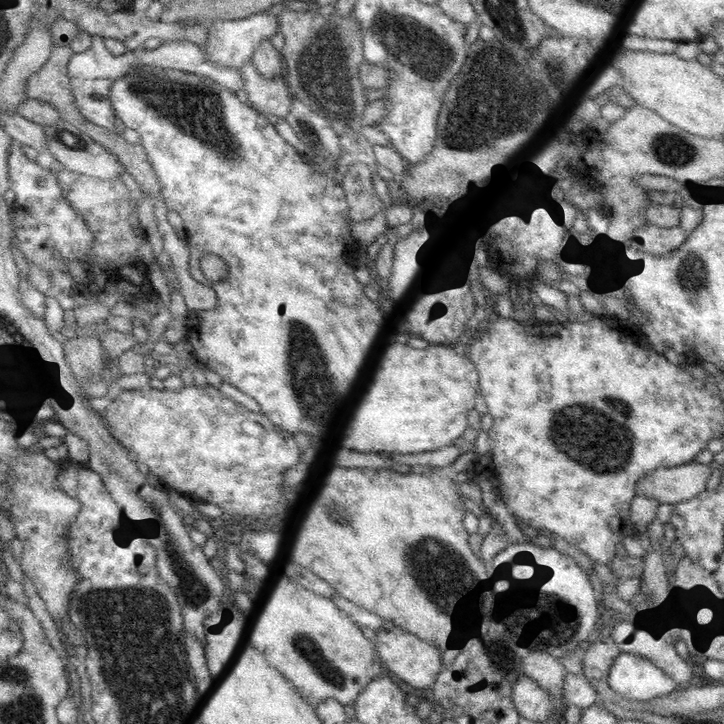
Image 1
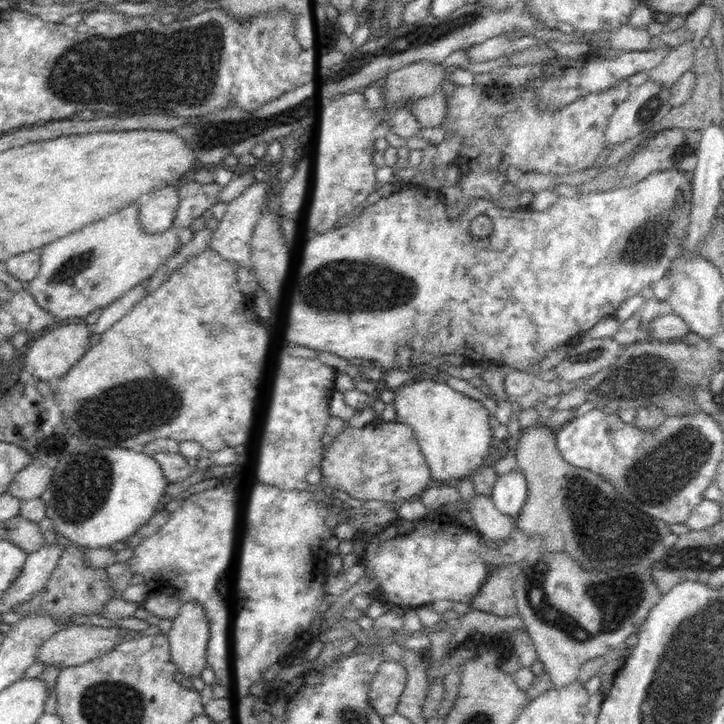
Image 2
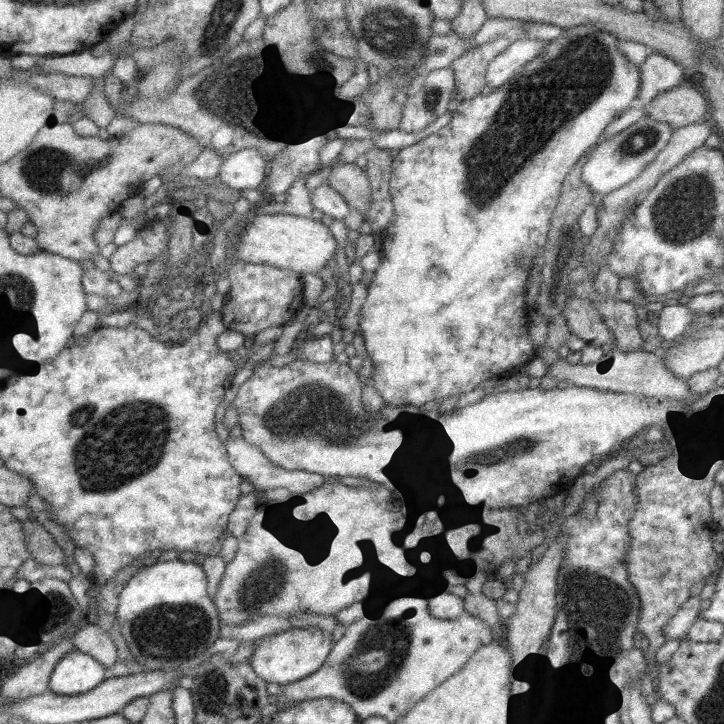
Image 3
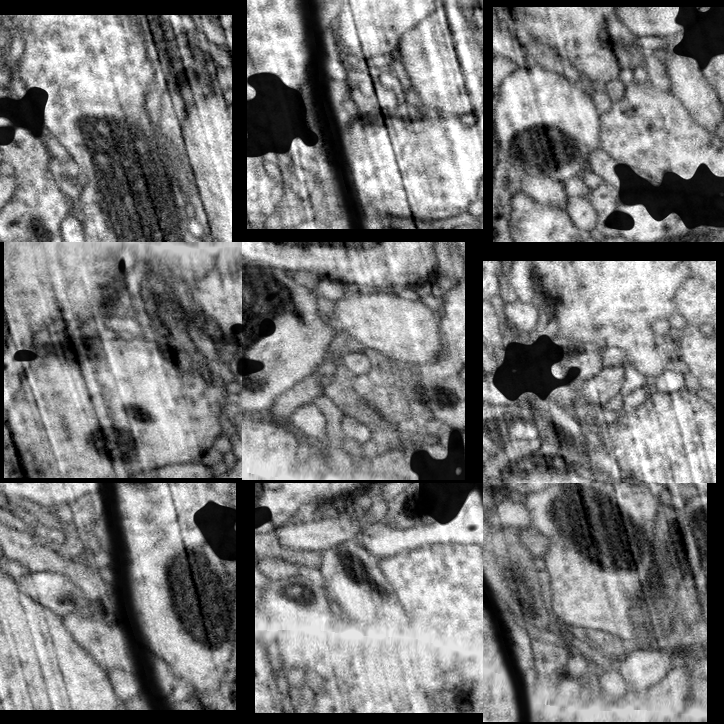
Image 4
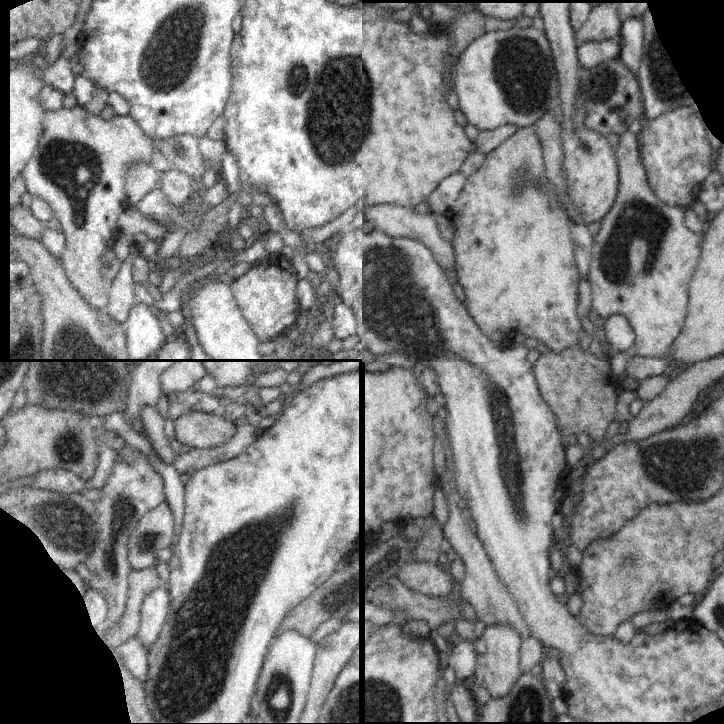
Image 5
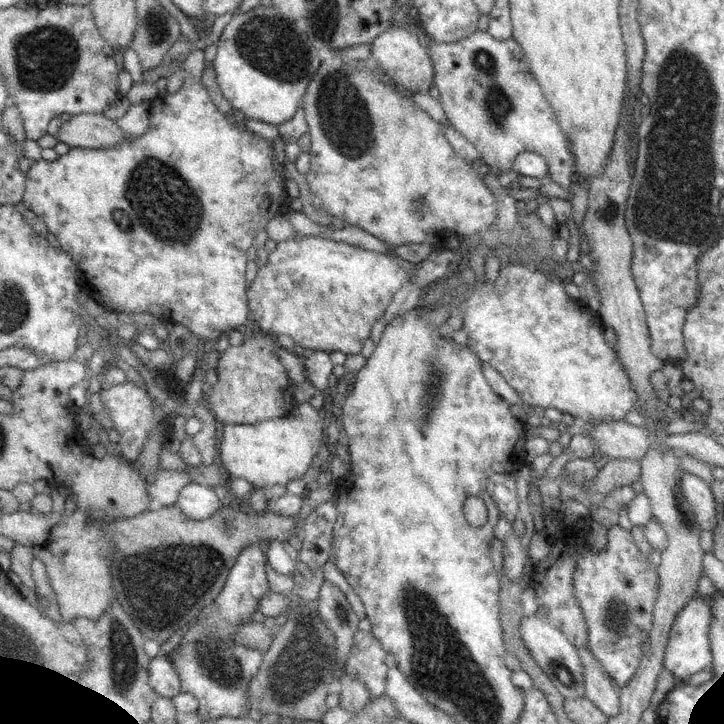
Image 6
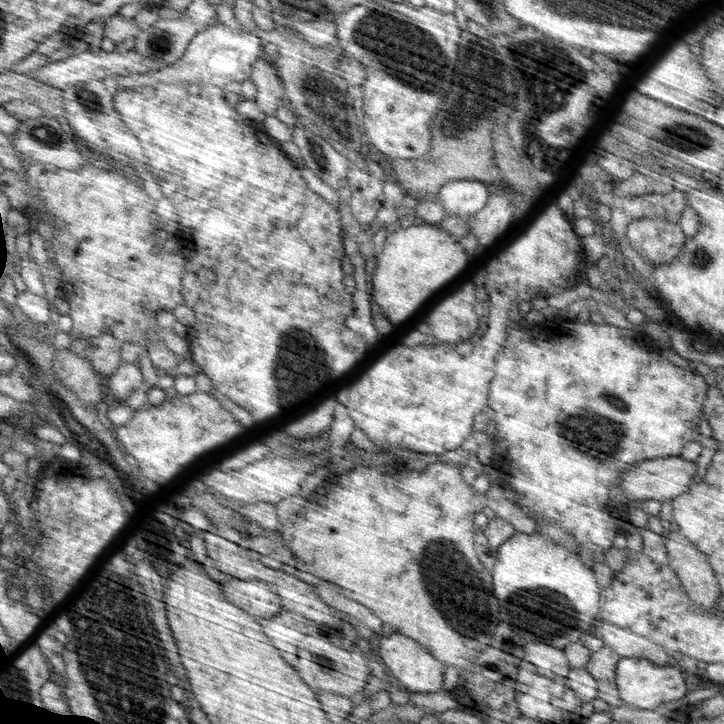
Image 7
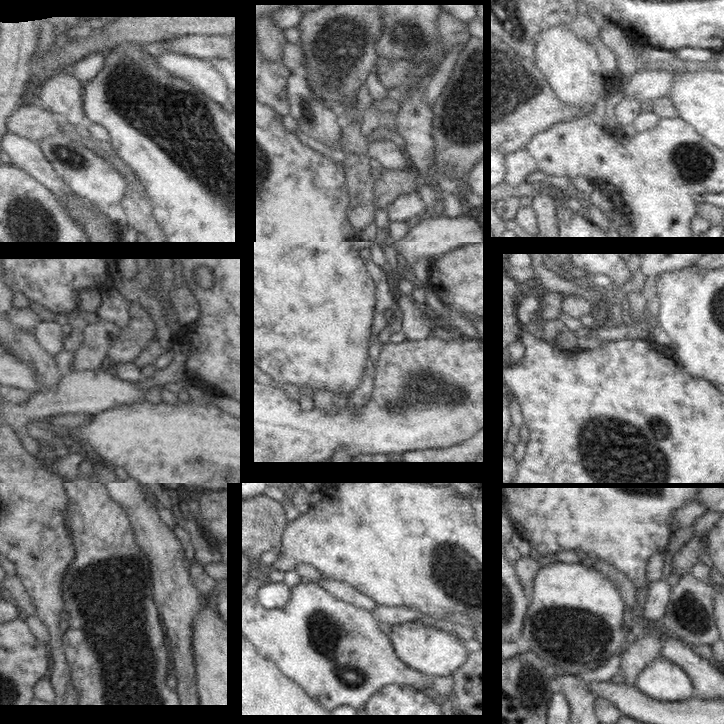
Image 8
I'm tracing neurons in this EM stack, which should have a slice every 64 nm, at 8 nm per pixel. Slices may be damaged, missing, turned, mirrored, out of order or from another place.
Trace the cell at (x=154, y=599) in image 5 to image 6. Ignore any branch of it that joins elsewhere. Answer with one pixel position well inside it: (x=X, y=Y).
(x=411, y=707)

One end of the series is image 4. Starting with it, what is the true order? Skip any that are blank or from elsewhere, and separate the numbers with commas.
4, 7, 2, 1, 6, 8, 3, 5

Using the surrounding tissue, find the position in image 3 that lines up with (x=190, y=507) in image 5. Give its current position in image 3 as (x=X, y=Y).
(x=420, y=147)

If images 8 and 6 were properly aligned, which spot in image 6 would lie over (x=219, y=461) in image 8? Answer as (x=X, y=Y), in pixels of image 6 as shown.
(x=522, y=332)

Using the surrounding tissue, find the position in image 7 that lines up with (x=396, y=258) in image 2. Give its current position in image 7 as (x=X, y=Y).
(x=266, y=353)

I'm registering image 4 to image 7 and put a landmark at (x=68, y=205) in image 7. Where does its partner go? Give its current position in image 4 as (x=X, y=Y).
(x=345, y=664)

